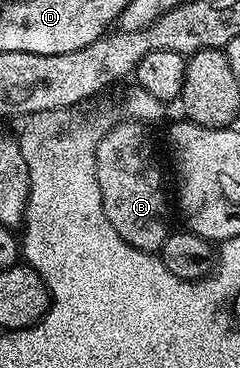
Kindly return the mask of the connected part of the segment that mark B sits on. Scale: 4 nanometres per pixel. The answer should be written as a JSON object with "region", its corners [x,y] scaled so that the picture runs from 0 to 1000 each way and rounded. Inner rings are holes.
{"region":[[[525,321],[513,329],[513,337],[479,334],[433,361],[400,408],[400,484],[417,495],[417,549],[433,560],[450,603],[467,603],[483,636],[500,636],[500,647],[517,647],[533,668],[567,668],[592,685],[642,690],[708,644],[717,554],[713,546],[708,554],[692,546],[692,511],[675,503],[675,457],[658,448],[658,413],[642,405],[642,380],[604,348],[613,340],[558,321]]]}

